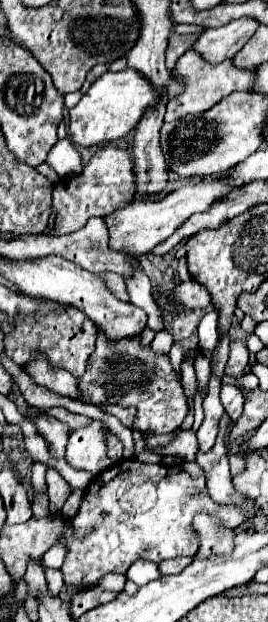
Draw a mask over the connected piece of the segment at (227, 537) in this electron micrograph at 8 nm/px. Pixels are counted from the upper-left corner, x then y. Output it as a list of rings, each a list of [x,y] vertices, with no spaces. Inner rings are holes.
[[[199,514],[195,518],[195,528],[201,534],[201,548],[197,552],[195,558],[209,558],[215,554],[229,554],[233,540],[235,540],[235,532],[229,528],[221,528],[217,518]]]

